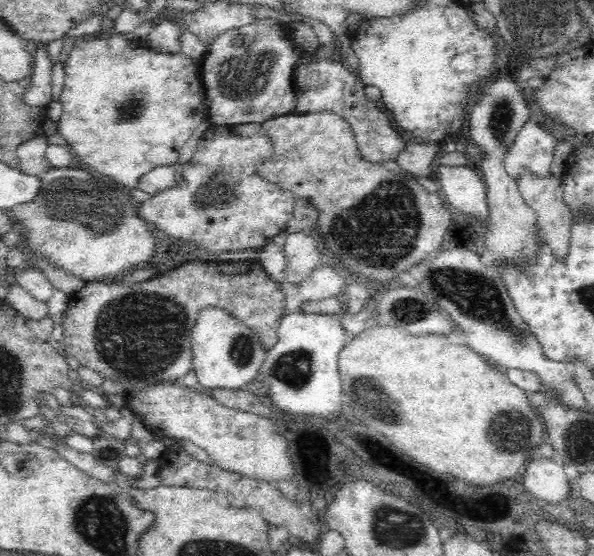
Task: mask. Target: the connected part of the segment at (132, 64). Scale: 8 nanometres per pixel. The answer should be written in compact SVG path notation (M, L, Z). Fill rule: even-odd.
M96 33L84 37L77 37L74 46L69 50L67 60L64 62L65 84L59 102L63 107L63 114L59 122L60 136L63 136L68 143L67 148L76 158L80 167L89 169L103 179L111 181L115 185L124 186L129 190L137 188L140 177L156 167L174 165L179 158L180 150L191 138L192 132L209 120L205 106L205 87L201 80L201 65L199 61L191 59L185 54L164 54L148 47L136 47L131 40L126 40L122 33L110 34L109 38L96 36Z

